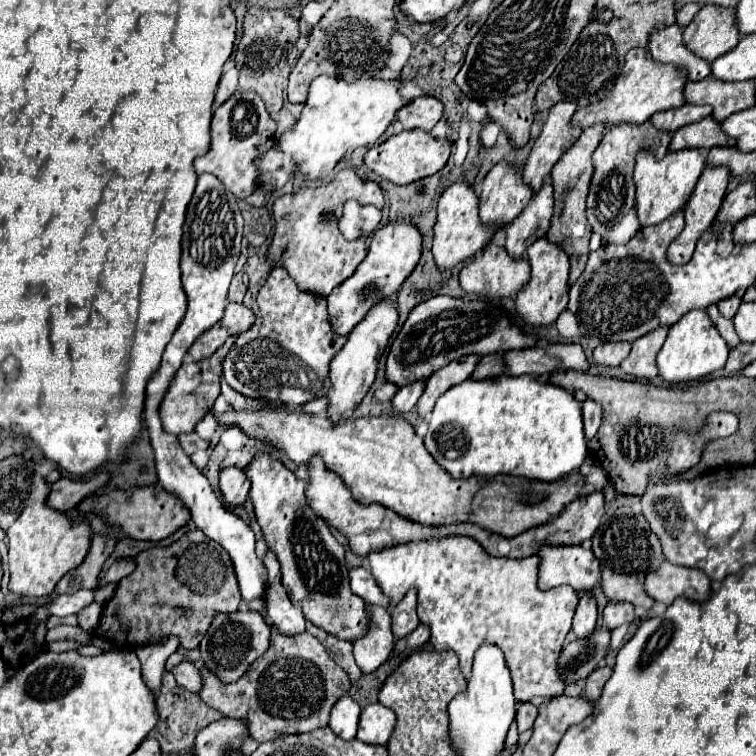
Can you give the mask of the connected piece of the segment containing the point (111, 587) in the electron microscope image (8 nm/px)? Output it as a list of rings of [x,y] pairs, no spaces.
[[[108,583],[104,587],[98,589],[95,592],[95,602],[99,603],[100,605],[105,605],[106,602],[113,597],[116,587],[116,583]]]

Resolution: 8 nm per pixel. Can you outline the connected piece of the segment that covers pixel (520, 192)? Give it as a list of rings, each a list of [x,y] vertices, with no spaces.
[[[498,162],[484,178],[480,194],[480,218],[482,222],[510,224],[522,208],[530,202],[532,188],[524,184],[522,174],[508,162]]]

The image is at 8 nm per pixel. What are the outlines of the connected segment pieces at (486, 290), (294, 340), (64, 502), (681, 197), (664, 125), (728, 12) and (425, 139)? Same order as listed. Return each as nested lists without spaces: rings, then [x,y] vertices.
[[[490,242],[488,246],[484,246],[482,250],[482,256],[468,262],[462,272],[460,272],[460,286],[464,292],[468,294],[480,294],[480,296],[488,296],[488,298],[504,298],[504,296],[512,296],[516,294],[526,282],[530,280],[530,264],[528,260],[520,258],[520,260],[514,260],[508,256],[508,252]]]
[[[274,266],[256,302],[262,318],[260,326],[254,324],[240,334],[222,360],[222,374],[228,386],[242,396],[284,402],[288,406],[300,406],[326,396],[330,390],[330,360],[346,342],[346,336],[338,336],[330,328],[326,298],[298,290],[286,268]]]
[[[98,472],[96,476],[92,476],[90,480],[70,480],[70,478],[62,478],[56,484],[52,484],[52,492],[48,496],[48,504],[56,510],[74,510],[78,508],[78,504],[96,494],[100,488],[104,488],[110,482],[110,474],[108,472]]]
[[[644,148],[636,156],[636,168],[634,168],[634,182],[636,182],[636,210],[642,226],[652,226],[674,212],[682,210],[686,200],[690,198],[690,192],[694,190],[694,184],[698,182],[698,176],[702,174],[706,166],[704,152],[700,148],[686,148],[676,152],[666,152],[664,158],[656,158],[654,152]]]
[[[684,104],[680,108],[670,108],[670,110],[662,110],[656,112],[652,116],[652,122],[658,130],[668,130],[668,132],[676,132],[678,128],[690,124],[690,122],[698,122],[704,116],[710,114],[710,106],[696,106],[696,104]]]
[[[706,4],[684,30],[686,46],[708,62],[732,50],[740,40],[736,8]]]
[[[404,130],[400,134],[390,136],[386,142],[370,148],[364,160],[366,160],[366,166],[374,170],[378,176],[394,184],[410,184],[442,170],[448,162],[448,156],[450,156],[448,140],[438,140],[422,130]]]

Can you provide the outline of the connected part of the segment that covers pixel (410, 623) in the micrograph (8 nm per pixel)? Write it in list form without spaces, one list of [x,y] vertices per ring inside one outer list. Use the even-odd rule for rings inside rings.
[[[410,588],[406,596],[392,610],[392,634],[396,638],[402,638],[410,630],[414,630],[418,624],[420,620],[416,614],[416,590]]]

